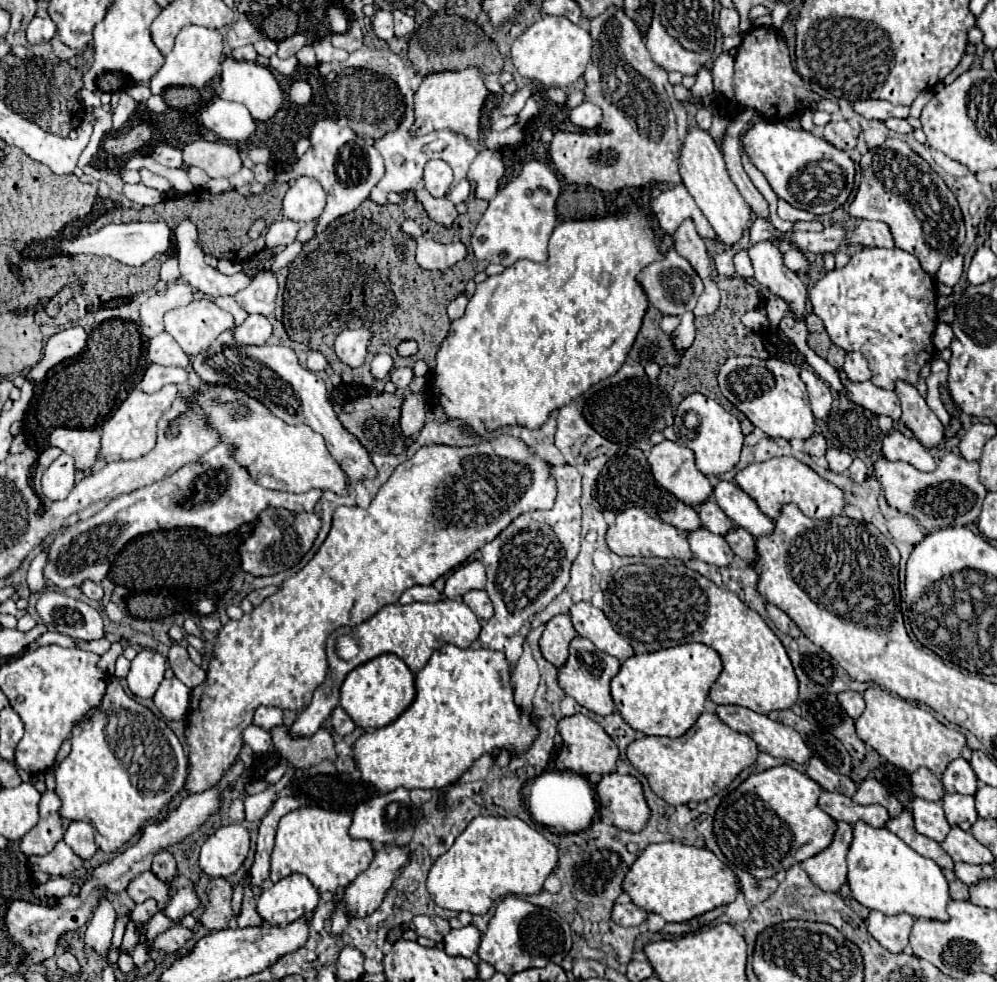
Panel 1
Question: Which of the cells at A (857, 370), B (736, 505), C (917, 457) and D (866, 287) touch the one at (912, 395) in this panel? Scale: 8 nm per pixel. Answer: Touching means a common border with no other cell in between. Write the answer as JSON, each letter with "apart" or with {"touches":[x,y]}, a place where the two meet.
{"A":"apart","B":"apart","C":{"touches":[922,445]},"D":{"touches":[902,380]}}

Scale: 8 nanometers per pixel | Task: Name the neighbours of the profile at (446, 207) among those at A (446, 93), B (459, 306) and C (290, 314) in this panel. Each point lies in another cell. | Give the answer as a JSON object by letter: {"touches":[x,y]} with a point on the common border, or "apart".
{"A":"apart","B":"apart","C":{"touches":[426,212]}}

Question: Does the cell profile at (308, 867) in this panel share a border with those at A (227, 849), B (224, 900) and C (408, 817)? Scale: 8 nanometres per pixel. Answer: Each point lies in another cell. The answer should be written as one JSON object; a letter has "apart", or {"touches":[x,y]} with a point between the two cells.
{"A":"apart","B":"apart","C":{"touches":[352,836]}}

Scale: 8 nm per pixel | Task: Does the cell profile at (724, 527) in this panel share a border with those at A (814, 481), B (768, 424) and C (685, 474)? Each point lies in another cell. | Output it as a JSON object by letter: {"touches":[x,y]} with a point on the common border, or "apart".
{"A":"apart","B":"apart","C":{"touches":[704,501]}}

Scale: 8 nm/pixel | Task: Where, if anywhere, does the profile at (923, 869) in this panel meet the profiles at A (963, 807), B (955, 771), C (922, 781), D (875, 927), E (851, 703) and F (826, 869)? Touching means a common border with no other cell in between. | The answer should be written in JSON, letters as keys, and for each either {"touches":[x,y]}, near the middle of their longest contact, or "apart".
{"A":"apart","B":"apart","C":"apart","D":{"touches":[892,915]},"E":"apart","F":{"touches":[847,854]}}

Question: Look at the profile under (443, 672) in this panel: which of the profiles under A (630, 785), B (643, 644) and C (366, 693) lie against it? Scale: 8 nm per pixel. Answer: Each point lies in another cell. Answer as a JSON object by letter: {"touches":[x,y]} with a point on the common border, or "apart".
{"A":"apart","B":"apart","C":{"touches":[406,709]}}

